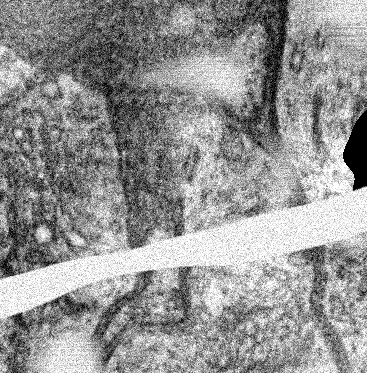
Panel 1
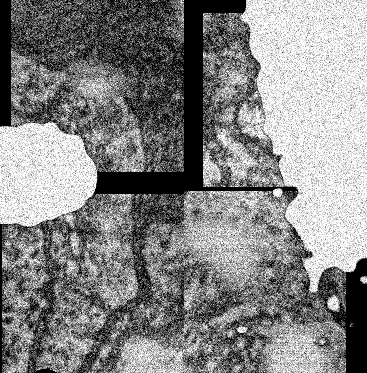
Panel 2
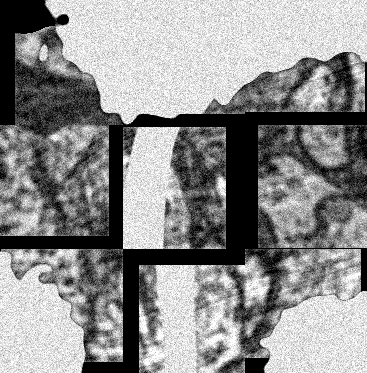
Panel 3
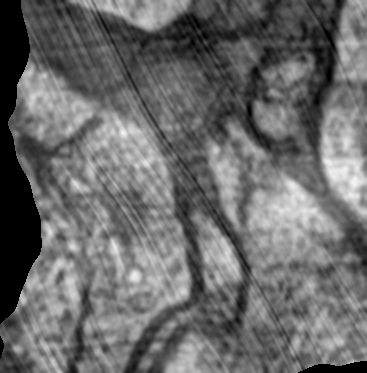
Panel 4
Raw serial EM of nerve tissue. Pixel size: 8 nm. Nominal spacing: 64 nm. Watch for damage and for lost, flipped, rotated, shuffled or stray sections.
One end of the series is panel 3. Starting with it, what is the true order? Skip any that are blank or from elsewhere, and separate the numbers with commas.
3, 4, 2, 1

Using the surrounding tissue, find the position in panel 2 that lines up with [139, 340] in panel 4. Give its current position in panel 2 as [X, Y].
[102, 327]

